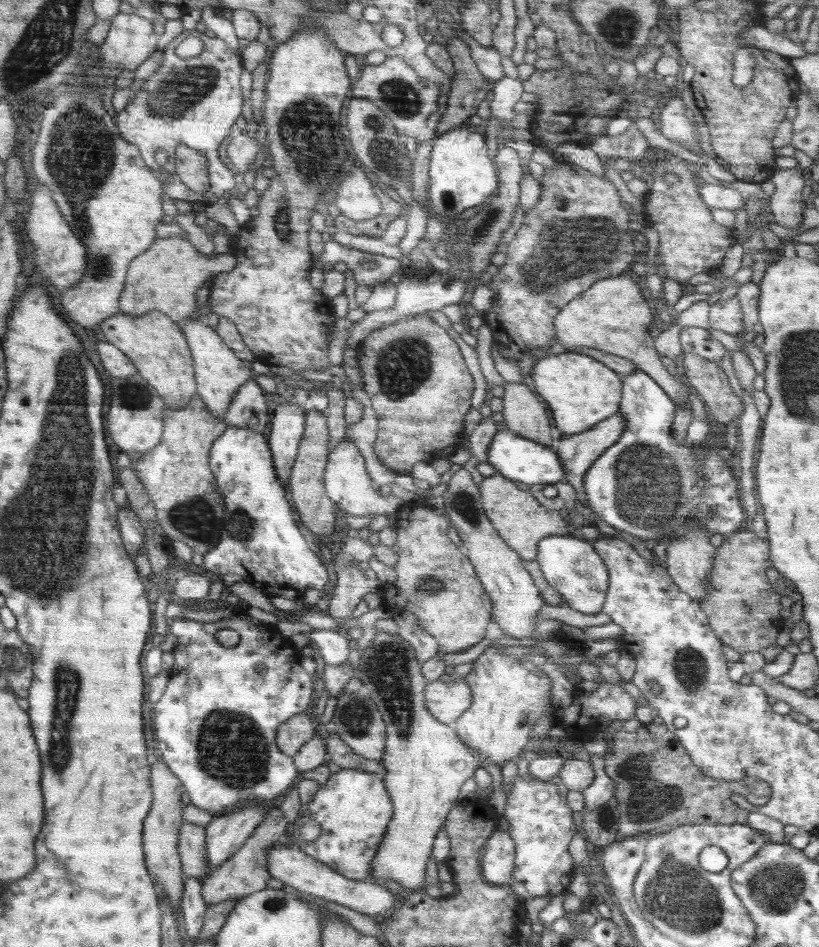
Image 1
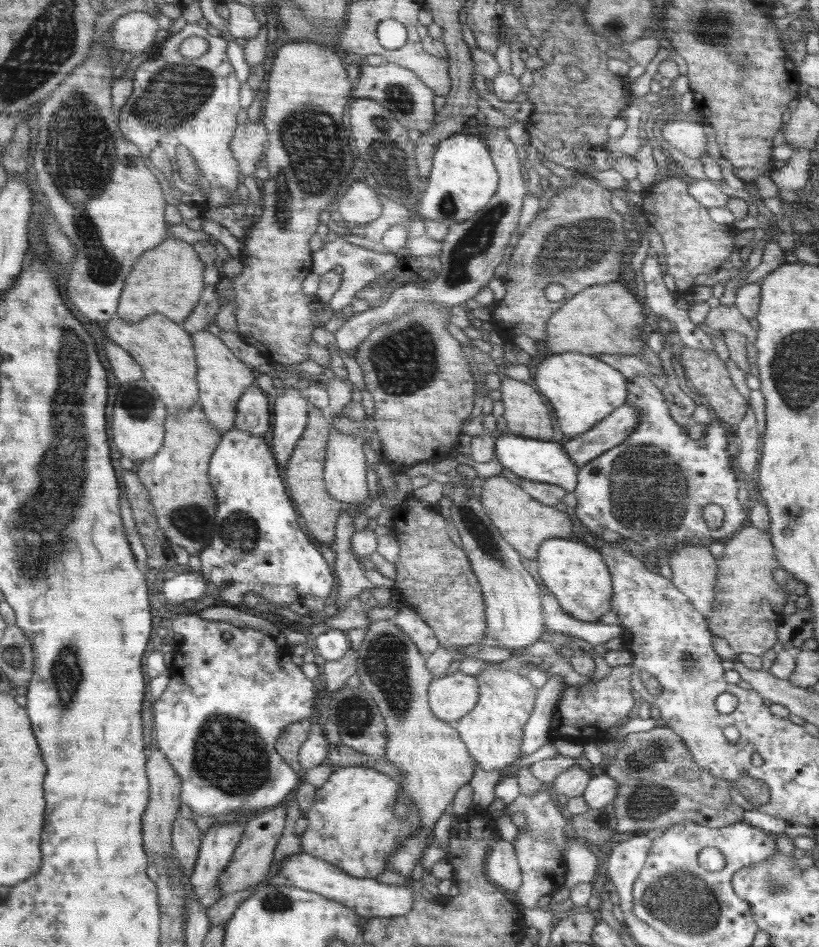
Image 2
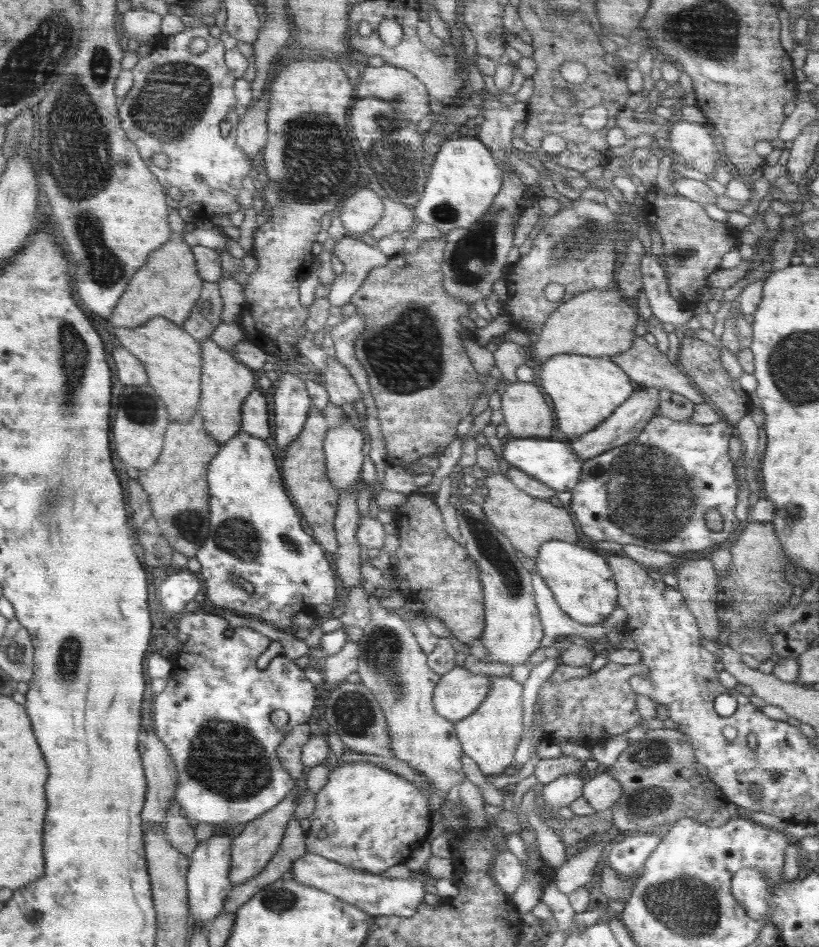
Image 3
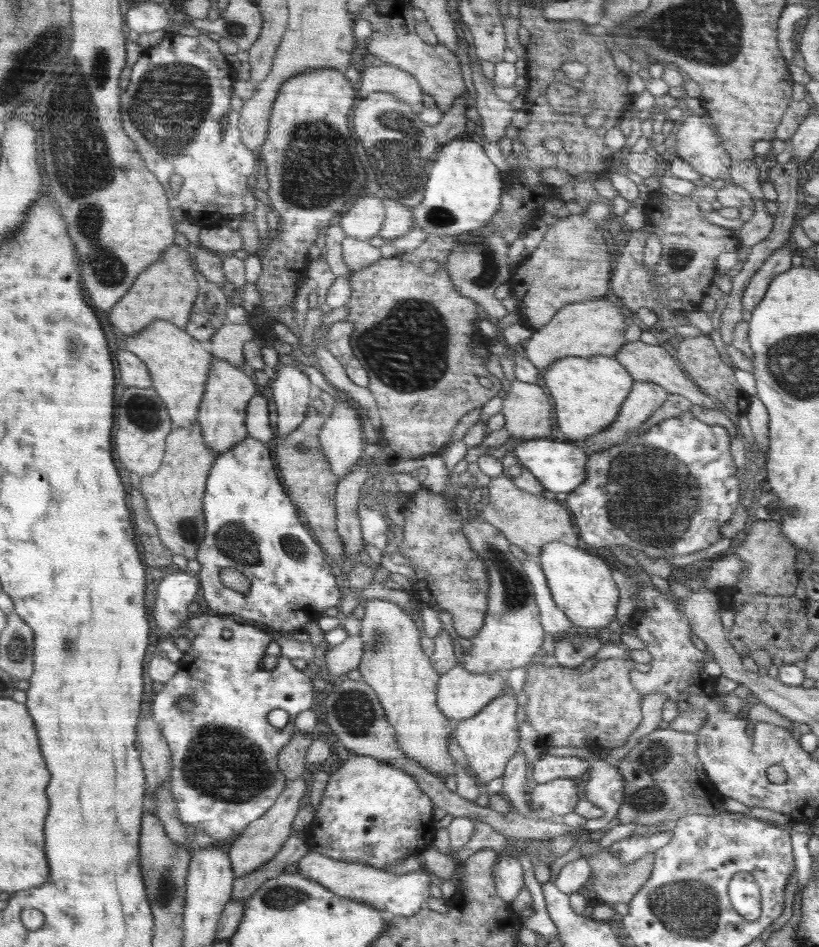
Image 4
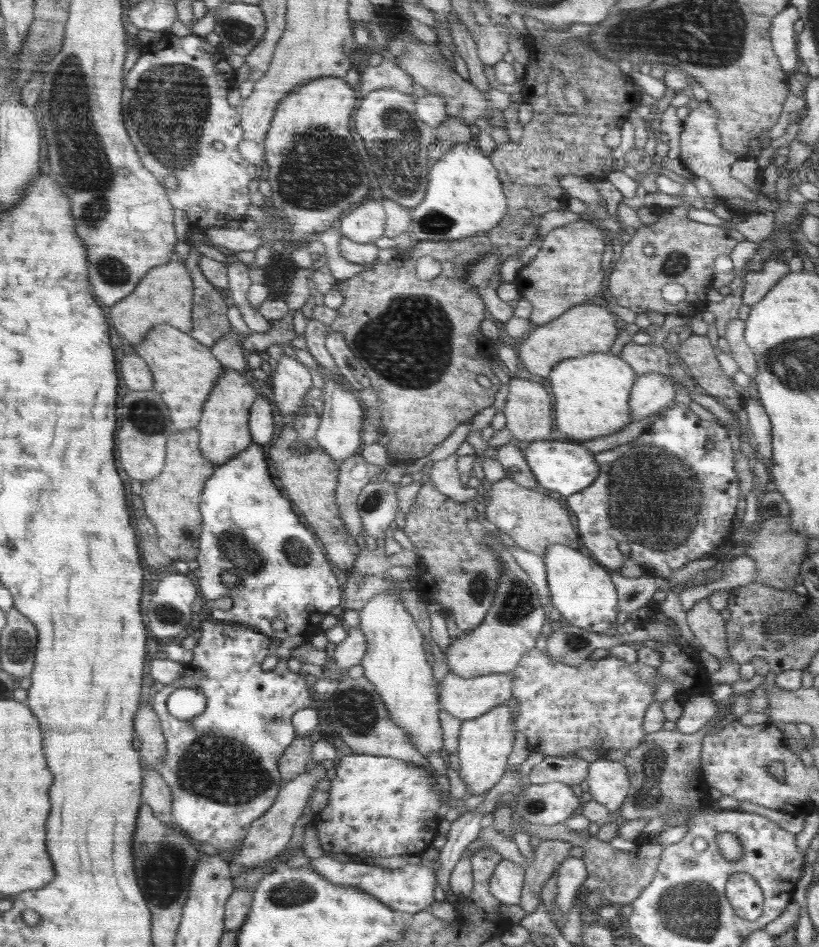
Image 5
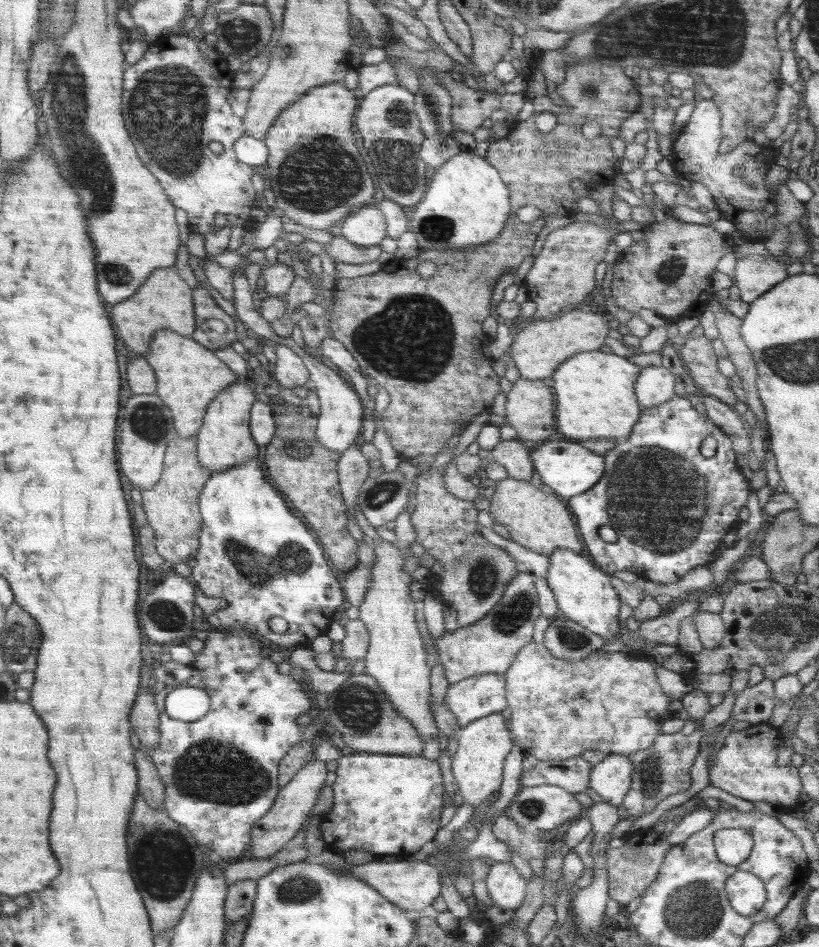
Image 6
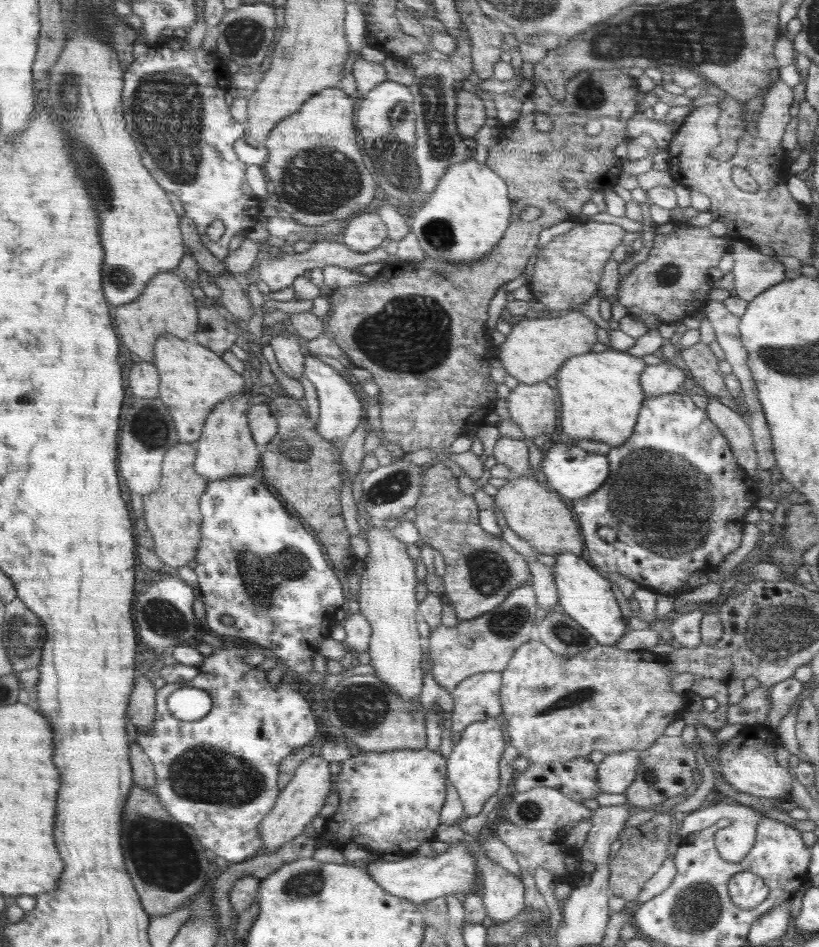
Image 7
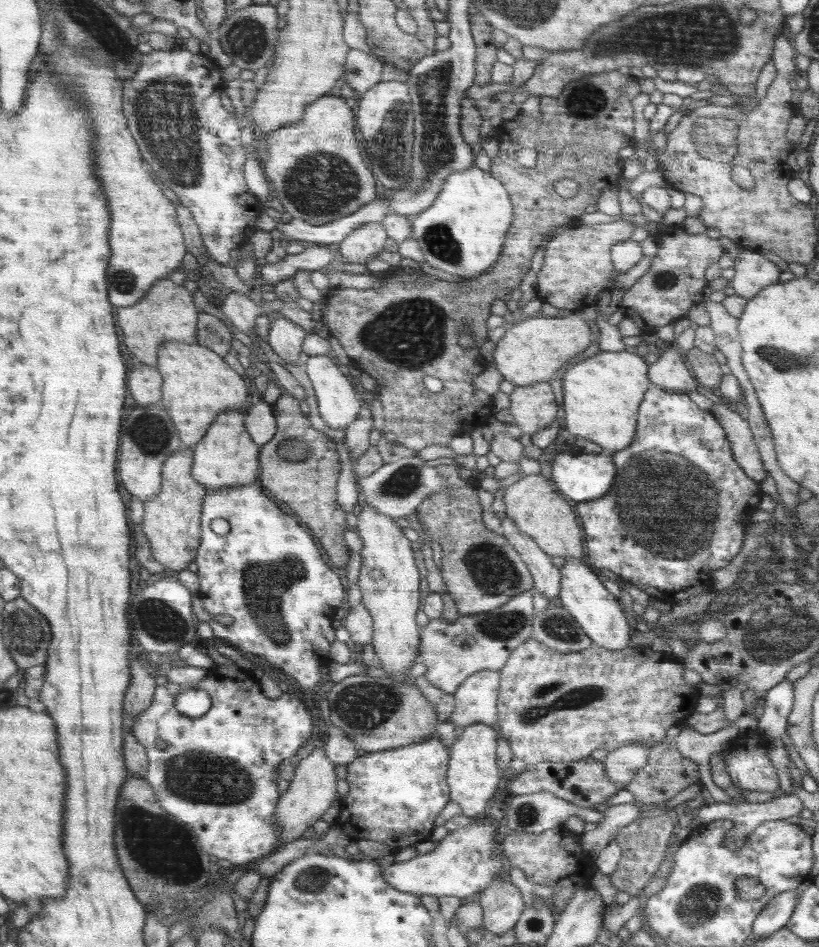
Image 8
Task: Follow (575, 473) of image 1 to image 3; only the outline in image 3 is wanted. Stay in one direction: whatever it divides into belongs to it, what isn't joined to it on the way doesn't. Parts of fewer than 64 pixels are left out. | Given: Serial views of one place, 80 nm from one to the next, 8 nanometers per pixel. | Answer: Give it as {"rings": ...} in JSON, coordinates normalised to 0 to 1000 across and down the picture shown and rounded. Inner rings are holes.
{"rings":[[[779,408],[770,419],[762,423],[747,439],[742,440],[729,453],[723,454],[712,461],[695,466],[702,479],[717,488],[719,485],[731,483],[742,475],[766,470],[785,456],[791,446],[801,436],[805,429],[805,411],[796,408]]]}

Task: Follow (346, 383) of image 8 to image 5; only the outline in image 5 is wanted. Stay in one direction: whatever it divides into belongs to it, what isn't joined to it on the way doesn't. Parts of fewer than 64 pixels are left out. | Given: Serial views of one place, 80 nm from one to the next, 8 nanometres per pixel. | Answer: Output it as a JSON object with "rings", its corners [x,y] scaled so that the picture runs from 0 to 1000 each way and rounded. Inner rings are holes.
{"rings":[[[355,366],[363,378],[371,385],[381,389],[381,391],[388,391],[396,399],[396,415],[394,434],[391,436],[391,449],[386,455],[385,465],[388,470],[393,472],[400,480],[405,482],[405,485],[410,488],[418,489],[422,485],[435,480],[437,473],[440,473],[440,452],[442,452],[442,441],[444,441],[444,433],[437,424],[437,418],[427,412],[420,412],[415,405],[410,405],[408,401],[400,399],[400,393],[389,385],[387,380],[377,373],[376,369],[360,369]]]}

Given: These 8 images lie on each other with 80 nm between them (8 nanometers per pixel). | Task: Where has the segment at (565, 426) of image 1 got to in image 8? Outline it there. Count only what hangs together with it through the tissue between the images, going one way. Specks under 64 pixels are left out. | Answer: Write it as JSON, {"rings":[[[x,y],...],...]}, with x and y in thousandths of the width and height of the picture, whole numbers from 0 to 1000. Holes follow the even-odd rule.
{"rings":[[[770,371],[731,372],[694,388],[685,400],[689,448],[703,463],[716,463],[744,479],[766,474],[775,466],[780,429],[791,412],[789,382]]]}

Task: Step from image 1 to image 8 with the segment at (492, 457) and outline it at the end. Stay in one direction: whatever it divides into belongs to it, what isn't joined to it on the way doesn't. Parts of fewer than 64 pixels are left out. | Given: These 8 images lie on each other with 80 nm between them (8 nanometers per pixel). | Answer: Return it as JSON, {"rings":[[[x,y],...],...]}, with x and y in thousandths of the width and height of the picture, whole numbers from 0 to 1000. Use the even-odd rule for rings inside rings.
{"rings":[[[686,477],[673,489],[676,513],[681,520],[689,522],[689,525],[698,527],[705,532],[737,526],[742,522],[742,517],[747,517],[746,513],[752,508],[750,482],[742,477],[734,479]]]}

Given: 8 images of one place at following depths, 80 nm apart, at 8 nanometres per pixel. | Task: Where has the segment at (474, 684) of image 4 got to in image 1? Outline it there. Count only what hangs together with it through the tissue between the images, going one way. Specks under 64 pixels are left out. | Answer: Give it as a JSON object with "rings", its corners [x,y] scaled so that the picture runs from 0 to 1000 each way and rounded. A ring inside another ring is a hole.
{"rings":[[[552,713],[553,719],[547,721],[536,718],[529,718],[521,722],[519,729],[519,740],[523,751],[536,759],[537,762],[552,765],[559,757],[569,753],[576,743],[575,724],[568,718],[568,715]]]}

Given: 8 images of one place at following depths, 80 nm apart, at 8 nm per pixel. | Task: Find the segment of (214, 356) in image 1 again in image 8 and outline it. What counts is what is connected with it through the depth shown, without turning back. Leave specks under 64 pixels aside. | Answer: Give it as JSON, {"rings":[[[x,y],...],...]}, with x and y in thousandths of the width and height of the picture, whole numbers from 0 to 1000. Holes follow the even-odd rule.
{"rings":[[[276,432],[261,440],[247,465],[234,473],[234,505],[244,508],[254,522],[261,517],[283,517],[291,512],[310,510],[320,493],[315,490],[315,477],[317,471],[305,465],[293,432]]]}

